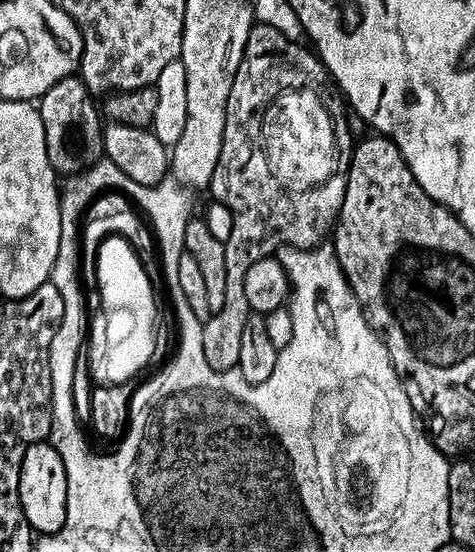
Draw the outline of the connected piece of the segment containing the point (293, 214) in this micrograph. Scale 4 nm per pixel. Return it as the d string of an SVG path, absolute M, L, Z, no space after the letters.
M252 26L241 68L229 92L221 157L213 168L210 197L233 212L233 233L225 248L225 304L203 323L203 359L214 370L234 370L241 356L241 335L249 313L245 296L245 272L249 264L272 257L280 248L309 250L324 241L334 227L345 200L347 173L351 167L353 137L347 127L349 110L327 69L306 45L289 40L277 28Z

